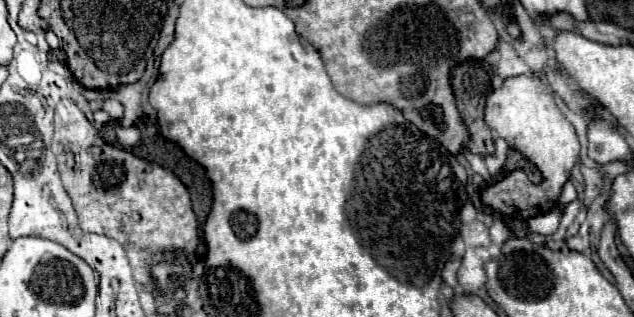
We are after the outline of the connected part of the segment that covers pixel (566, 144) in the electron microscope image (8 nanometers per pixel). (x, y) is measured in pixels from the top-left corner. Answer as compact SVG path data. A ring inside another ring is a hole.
M511 76L511 78L507 78L499 90L493 90L487 96L487 102L485 102L485 122L494 131L494 138L507 140L507 144L513 150L519 150L525 158L529 158L541 170L545 180L543 180L543 184L529 188L529 204L535 206L541 214L549 212L557 204L561 188L569 180L571 170L573 170L573 166L575 166L575 162L579 158L579 140L577 140L573 124L557 108L555 98L553 98L551 90L547 88L547 84L541 78L537 78L537 76Z

